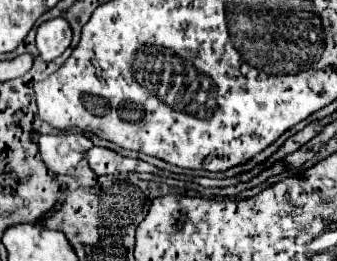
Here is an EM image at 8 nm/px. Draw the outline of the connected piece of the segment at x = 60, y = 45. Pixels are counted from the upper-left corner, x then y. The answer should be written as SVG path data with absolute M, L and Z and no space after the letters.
M53 18L37 28L37 48L45 62L61 56L71 44L71 28L65 18Z

